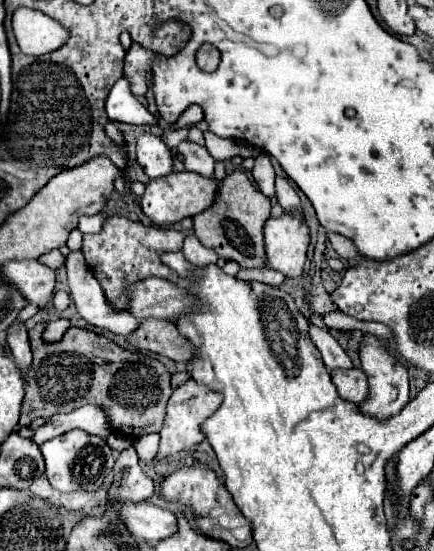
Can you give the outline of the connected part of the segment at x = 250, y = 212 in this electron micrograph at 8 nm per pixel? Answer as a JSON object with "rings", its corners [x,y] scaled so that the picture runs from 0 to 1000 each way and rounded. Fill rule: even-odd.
{"rings":[[[541,309],[509,327],[495,367],[477,381],[445,392],[445,425],[459,432],[468,446],[500,454],[509,468],[541,472],[555,479],[555,486],[601,486],[611,483],[606,410],[620,388],[620,359],[583,338],[583,330],[569,323],[560,309]]]}

